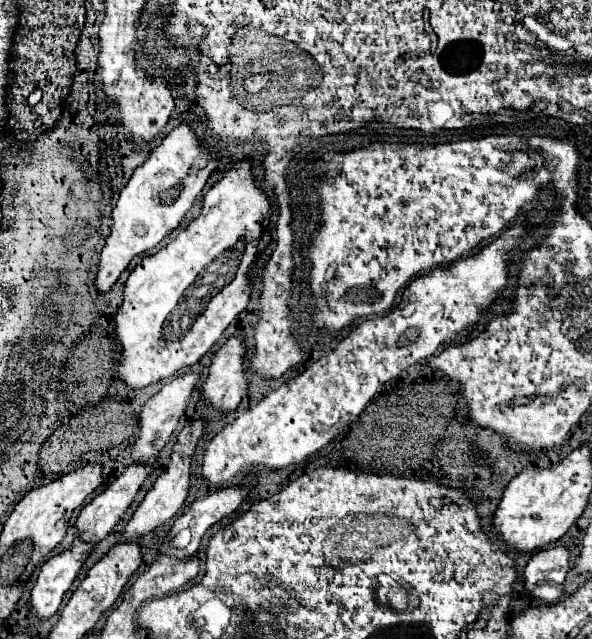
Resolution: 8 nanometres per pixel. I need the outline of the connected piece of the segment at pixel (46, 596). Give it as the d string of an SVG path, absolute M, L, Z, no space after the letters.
M75 534L73 546L69 550L49 558L41 566L39 578L37 578L37 582L31 590L31 598L29 598L31 616L35 616L39 620L47 620L59 610L65 592L71 588L81 566L93 554L95 546L97 546L97 542L85 542L79 534Z

